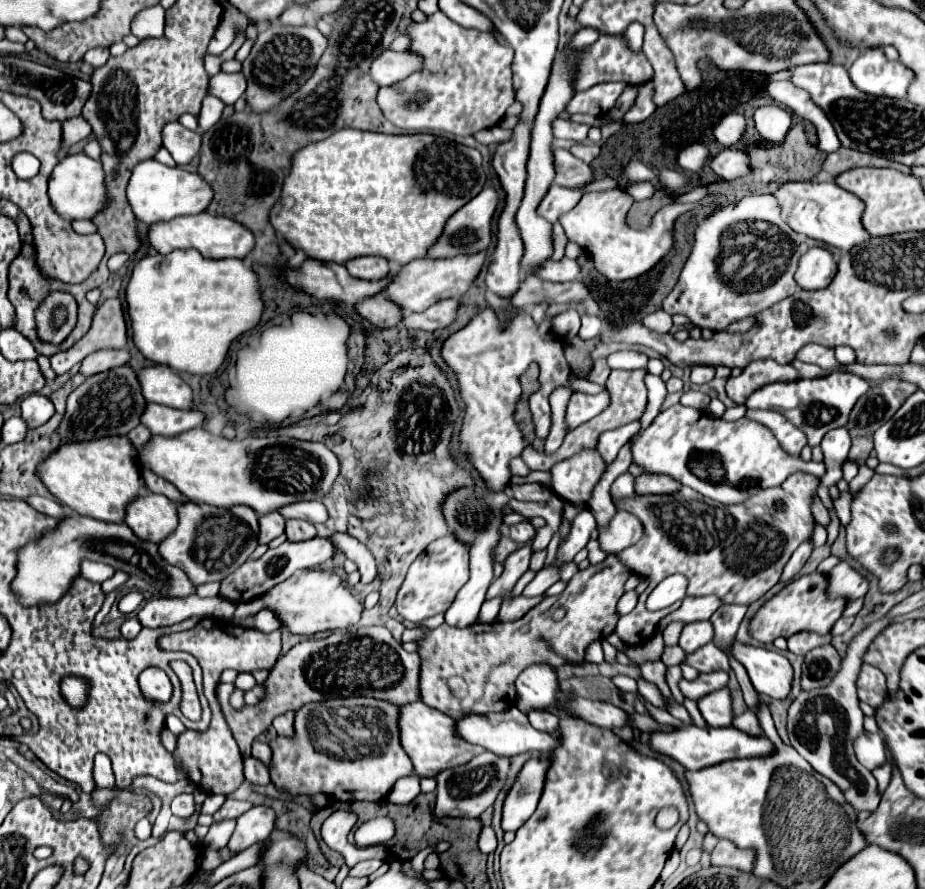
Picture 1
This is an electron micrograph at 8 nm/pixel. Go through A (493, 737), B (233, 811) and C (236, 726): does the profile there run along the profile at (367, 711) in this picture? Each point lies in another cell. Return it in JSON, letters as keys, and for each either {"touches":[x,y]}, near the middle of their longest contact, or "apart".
{"A":"apart","B":"apart","C":{"touches":[347,697]}}

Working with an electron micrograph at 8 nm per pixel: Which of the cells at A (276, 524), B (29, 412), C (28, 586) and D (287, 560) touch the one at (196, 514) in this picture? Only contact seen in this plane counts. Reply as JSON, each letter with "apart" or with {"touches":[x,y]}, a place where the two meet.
{"A":{"touches":[258,529]},"B":"apart","C":{"touches":[175,566]},"D":{"touches":[235,570]}}

